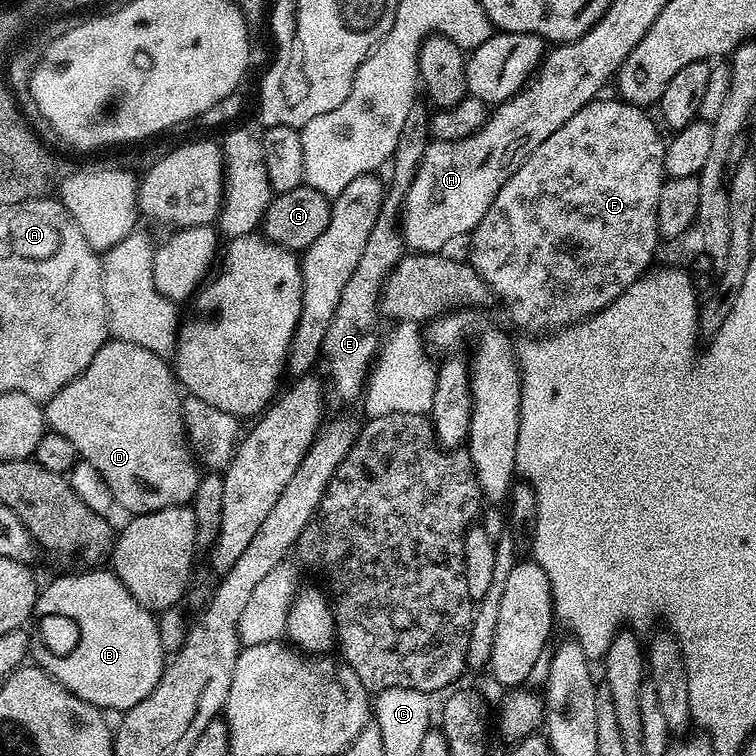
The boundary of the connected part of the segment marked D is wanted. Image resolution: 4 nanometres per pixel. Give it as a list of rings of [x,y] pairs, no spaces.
[[[109,338],[98,350],[98,354],[94,354],[90,366],[86,366],[86,370],[82,370],[82,374],[78,374],[78,378],[74,378],[74,382],[62,386],[62,390],[58,390],[58,394],[51,396],[43,405],[43,410],[47,427],[51,431],[62,434],[62,438],[71,442],[81,461],[88,460],[89,466],[104,479],[109,494],[128,511],[128,514],[139,514],[141,512],[157,512],[163,508],[173,508],[179,504],[187,505],[198,490],[198,482],[202,472],[191,447],[189,447],[188,437],[184,434],[184,415],[180,413],[181,403],[182,392],[178,387],[176,373],[170,367],[167,359],[159,357],[158,354],[152,353],[145,346],[136,345],[134,342]]]

